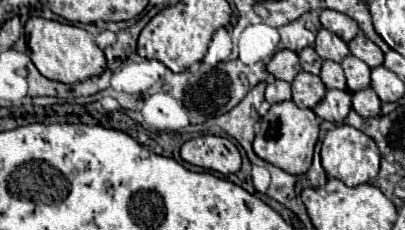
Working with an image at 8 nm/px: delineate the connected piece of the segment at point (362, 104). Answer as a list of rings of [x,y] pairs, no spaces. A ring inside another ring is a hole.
[[[364,88],[352,94],[352,108],[362,116],[362,118],[370,118],[370,116],[378,116],[380,114],[380,98],[376,96],[376,92],[372,88]]]

